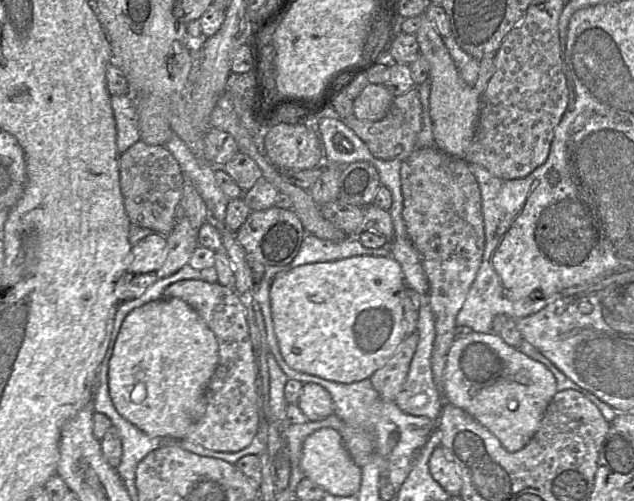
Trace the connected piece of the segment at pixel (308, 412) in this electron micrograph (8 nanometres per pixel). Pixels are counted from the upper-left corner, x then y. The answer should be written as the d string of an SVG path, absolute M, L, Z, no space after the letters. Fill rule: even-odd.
M315 383L303 385L297 404L309 421L320 421L334 414L331 395Z

